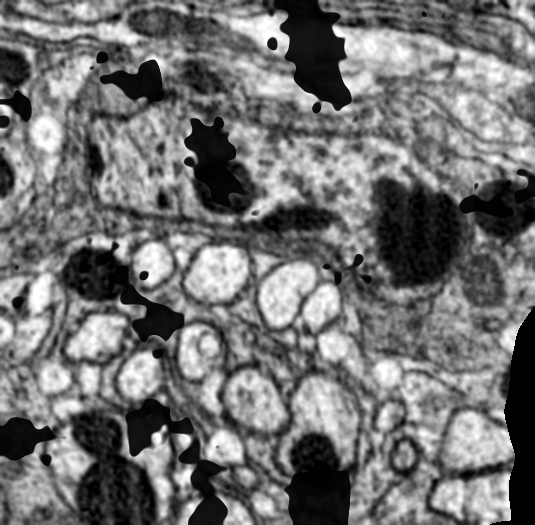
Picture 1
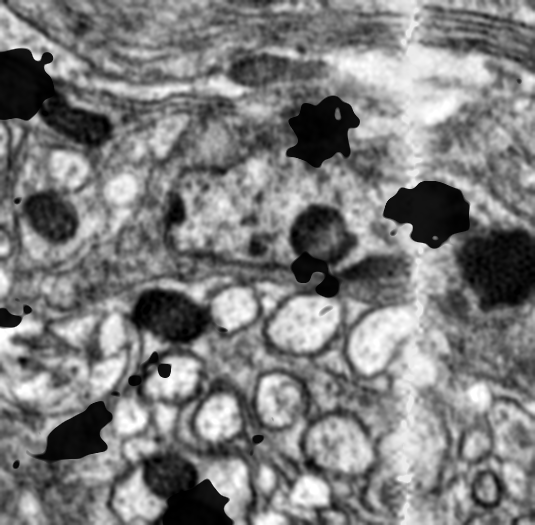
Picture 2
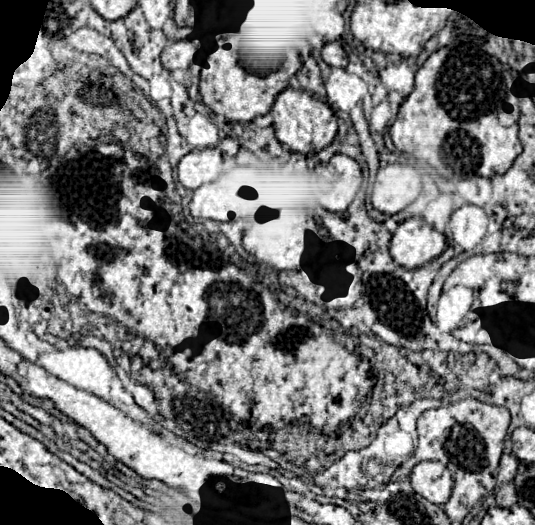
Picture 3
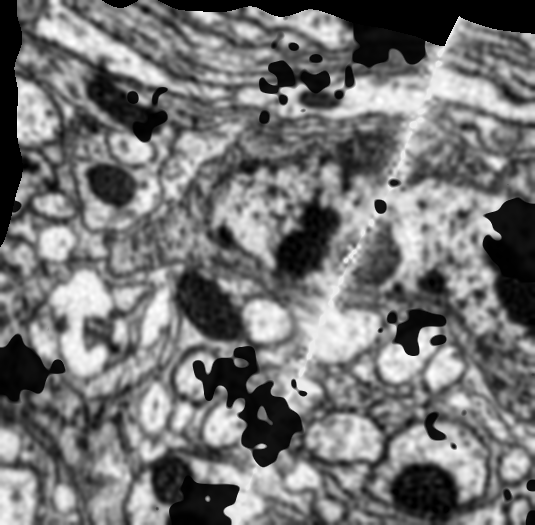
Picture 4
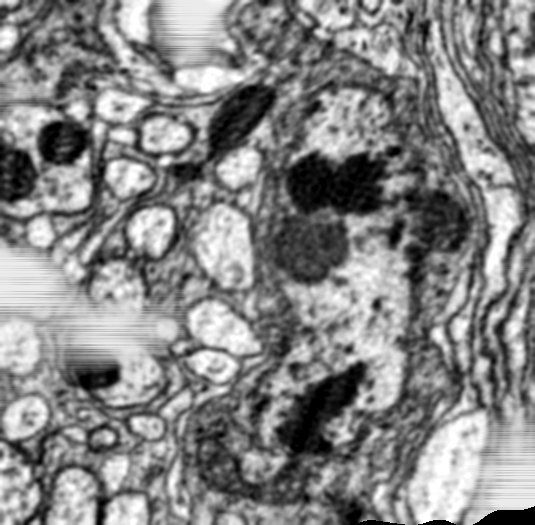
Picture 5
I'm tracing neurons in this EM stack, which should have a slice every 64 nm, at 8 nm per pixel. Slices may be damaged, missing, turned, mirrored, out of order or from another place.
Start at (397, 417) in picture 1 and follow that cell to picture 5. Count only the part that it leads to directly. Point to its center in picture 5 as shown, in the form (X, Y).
(148, 427)

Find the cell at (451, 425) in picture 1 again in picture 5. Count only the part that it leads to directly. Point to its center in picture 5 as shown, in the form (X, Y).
(124, 521)

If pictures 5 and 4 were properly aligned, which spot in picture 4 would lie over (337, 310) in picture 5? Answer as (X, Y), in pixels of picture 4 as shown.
(428, 246)

